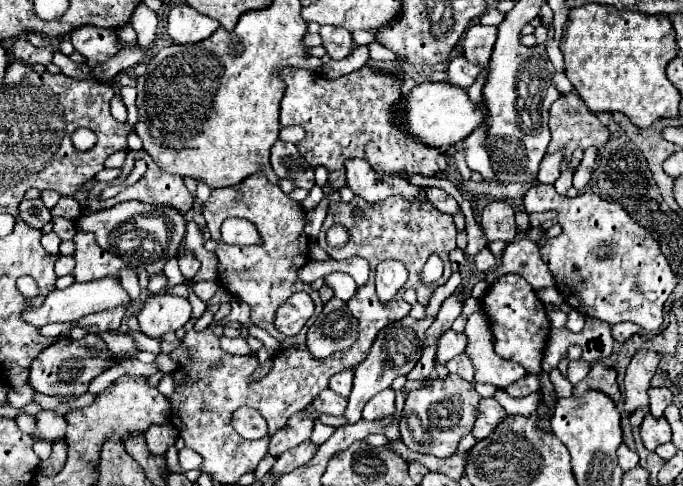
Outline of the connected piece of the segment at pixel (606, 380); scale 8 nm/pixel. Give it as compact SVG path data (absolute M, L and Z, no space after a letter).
M602 362L592 364L588 376L574 386L572 394L580 398L580 396L584 396L588 390L604 392L604 394L610 396L614 402L618 402L618 400L620 400L620 390L618 390L618 384L616 384L616 370L604 366Z

